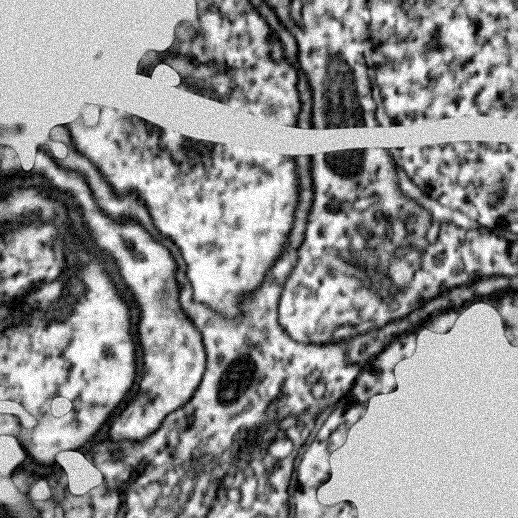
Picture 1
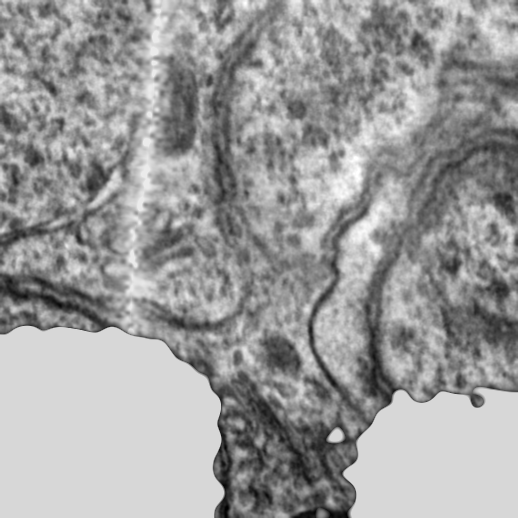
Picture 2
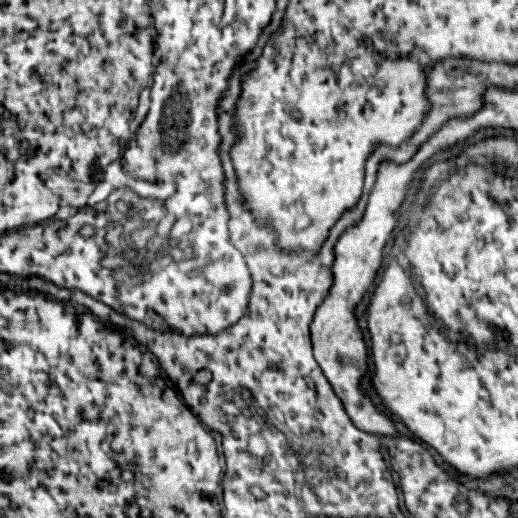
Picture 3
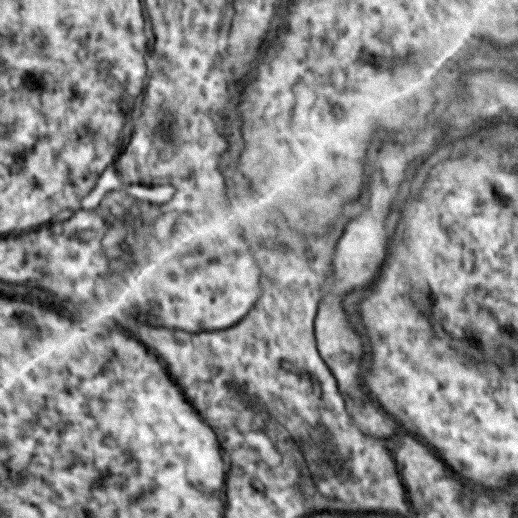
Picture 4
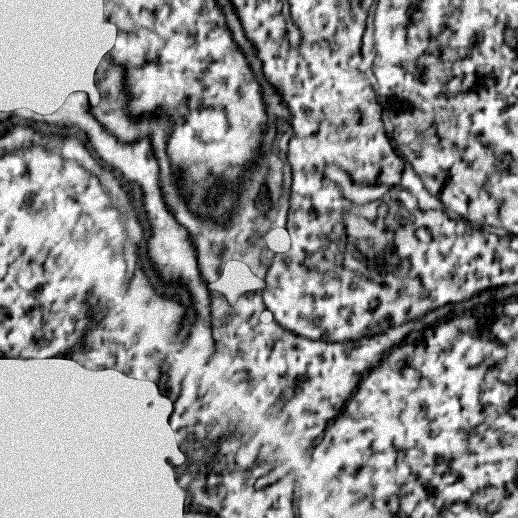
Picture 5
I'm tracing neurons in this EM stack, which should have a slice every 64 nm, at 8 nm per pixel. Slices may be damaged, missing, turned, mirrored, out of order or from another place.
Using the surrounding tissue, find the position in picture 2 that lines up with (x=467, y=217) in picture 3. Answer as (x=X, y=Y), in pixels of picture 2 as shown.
(x=468, y=211)

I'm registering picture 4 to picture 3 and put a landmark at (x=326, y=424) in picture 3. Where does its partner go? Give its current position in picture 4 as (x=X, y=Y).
(x=331, y=420)

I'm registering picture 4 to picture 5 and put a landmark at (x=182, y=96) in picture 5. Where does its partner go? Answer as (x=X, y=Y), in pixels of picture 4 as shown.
(x=336, y=96)

